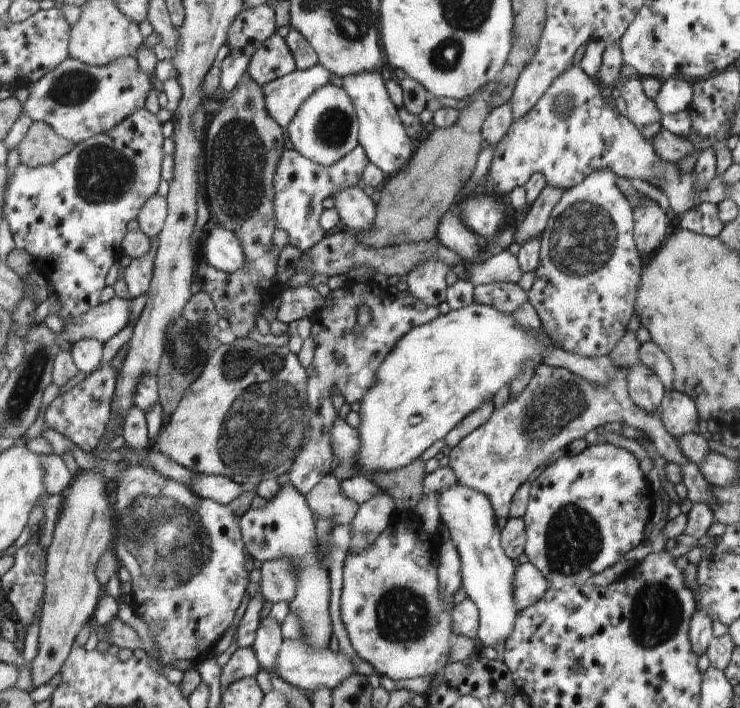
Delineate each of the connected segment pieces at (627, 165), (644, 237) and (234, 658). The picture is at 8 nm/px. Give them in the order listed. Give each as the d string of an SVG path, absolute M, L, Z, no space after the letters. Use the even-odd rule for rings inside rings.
M575 65L552 81L530 112L514 120L505 138L494 145L484 184L486 193L510 194L516 186L525 186L537 173L544 174L548 186L568 190L578 186L590 172L606 168L618 176L640 178L658 187L664 161L629 117L614 112L604 102L597 85L596 79Z
M650 202L650 204L640 204L637 207L634 220L636 221L634 236L638 250L643 255L651 257L661 250L661 246L664 246L668 218L658 204Z
M252 647L237 649L221 668L220 692L224 692L230 684L241 678L255 677L259 670L260 664Z

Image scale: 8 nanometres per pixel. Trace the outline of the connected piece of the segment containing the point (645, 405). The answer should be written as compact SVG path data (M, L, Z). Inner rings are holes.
M640 364L628 369L629 396L646 412L654 412L661 406L665 391L658 375Z

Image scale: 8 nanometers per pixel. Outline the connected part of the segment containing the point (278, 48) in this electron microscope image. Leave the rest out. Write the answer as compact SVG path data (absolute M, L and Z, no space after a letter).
M276 32L254 52L247 68L251 79L260 86L289 75L295 70L296 57L286 44L286 39Z

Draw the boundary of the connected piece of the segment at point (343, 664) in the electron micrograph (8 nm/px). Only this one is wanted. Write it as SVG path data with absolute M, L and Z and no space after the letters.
M283 639L274 672L298 689L314 691L318 688L328 688L333 691L338 684L347 680L350 674L355 674L356 668L354 668L354 662L340 651L332 652L330 648L314 650L302 639L299 641Z

